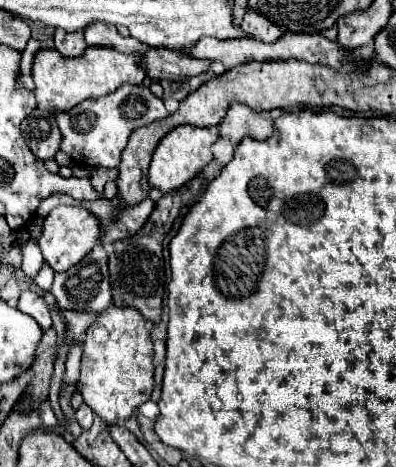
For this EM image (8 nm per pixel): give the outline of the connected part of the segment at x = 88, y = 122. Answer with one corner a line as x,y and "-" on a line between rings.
122,85
116,91
86,99
70,111
56,113
58,129
62,133
60,149
70,155
78,165
86,167
118,167
120,155
134,129
168,115
162,99
158,99
146,85

